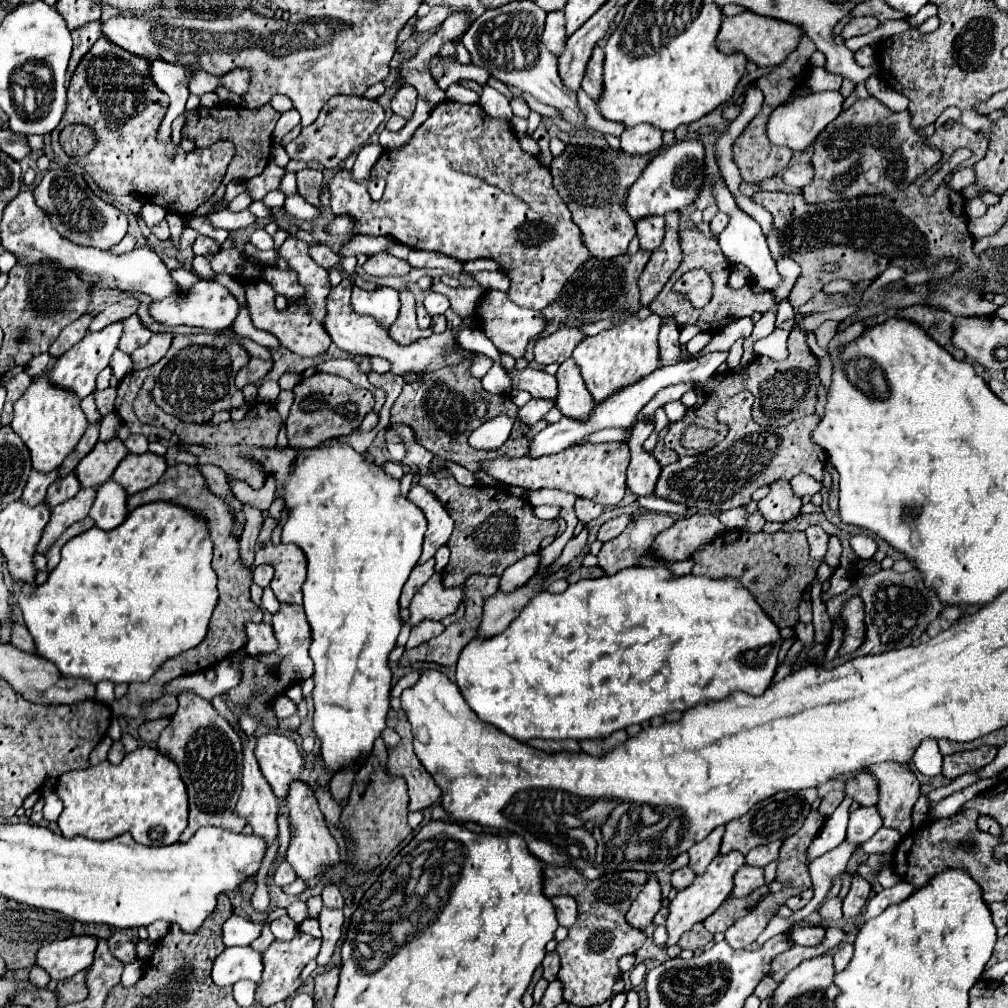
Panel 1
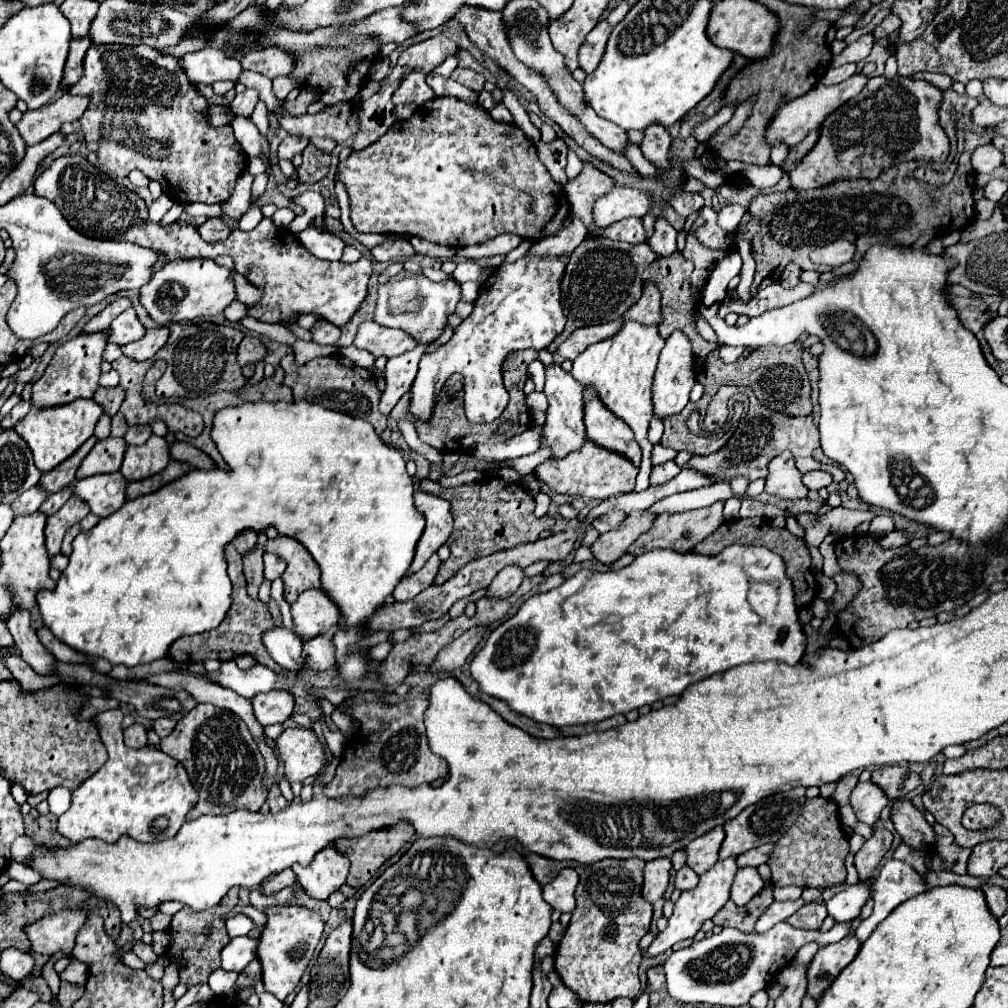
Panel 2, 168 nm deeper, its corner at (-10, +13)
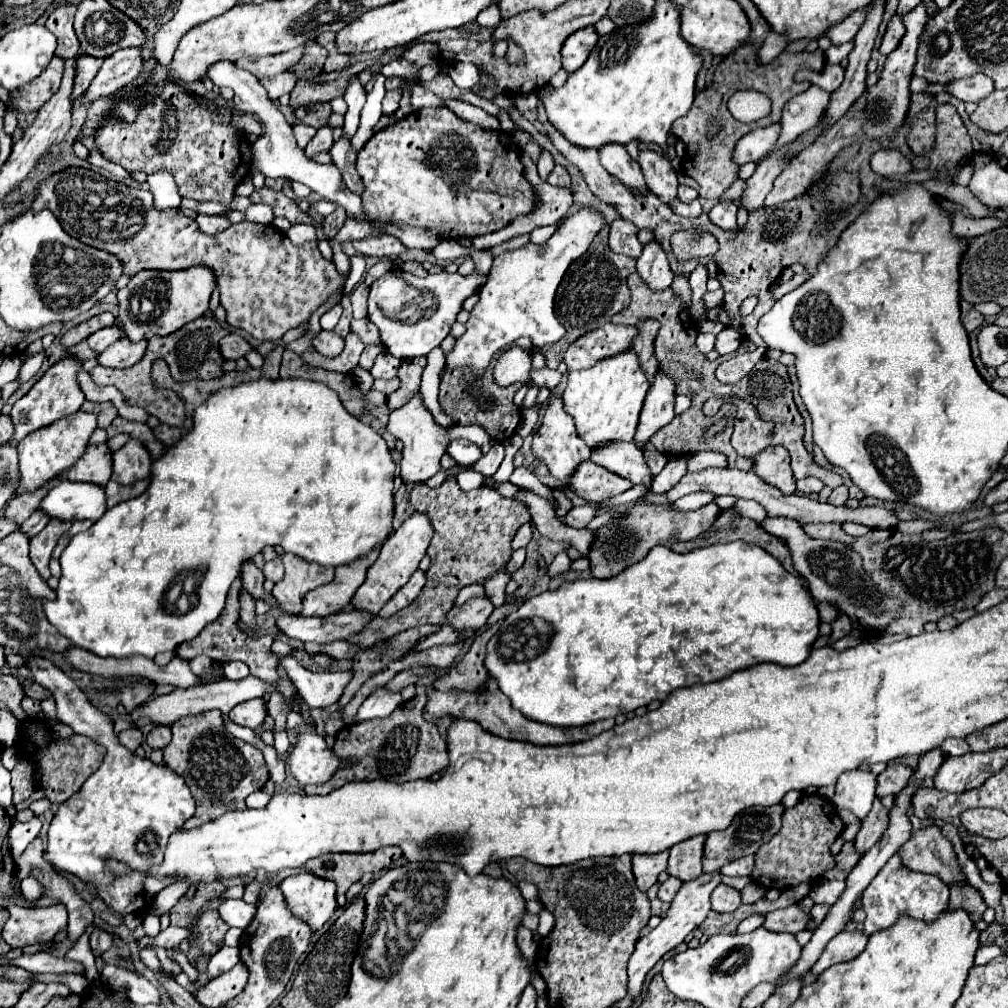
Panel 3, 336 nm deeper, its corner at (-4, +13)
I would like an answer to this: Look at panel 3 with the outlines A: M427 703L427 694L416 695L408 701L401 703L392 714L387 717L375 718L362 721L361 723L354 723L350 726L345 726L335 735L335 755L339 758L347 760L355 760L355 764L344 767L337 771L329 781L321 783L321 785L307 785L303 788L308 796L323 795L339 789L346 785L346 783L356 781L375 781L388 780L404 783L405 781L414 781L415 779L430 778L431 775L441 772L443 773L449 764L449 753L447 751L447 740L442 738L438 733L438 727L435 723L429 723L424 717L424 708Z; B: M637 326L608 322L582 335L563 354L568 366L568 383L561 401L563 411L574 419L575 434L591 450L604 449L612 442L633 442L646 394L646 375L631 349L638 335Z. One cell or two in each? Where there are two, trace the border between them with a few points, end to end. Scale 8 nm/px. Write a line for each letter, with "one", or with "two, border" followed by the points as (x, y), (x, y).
A: one
B: two, border (630, 348), (598, 360), (589, 368), (569, 371)

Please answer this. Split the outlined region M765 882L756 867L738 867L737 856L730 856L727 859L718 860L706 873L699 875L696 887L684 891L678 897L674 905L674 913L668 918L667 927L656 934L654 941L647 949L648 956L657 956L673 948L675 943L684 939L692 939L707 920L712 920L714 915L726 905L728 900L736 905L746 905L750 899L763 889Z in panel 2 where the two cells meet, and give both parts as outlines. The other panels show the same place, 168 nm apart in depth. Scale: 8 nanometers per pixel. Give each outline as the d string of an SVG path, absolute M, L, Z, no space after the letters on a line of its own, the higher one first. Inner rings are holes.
M730 856L727 859L718 860L710 870L699 875L696 887L682 892L678 897L674 905L674 913L668 918L667 927L656 934L654 941L647 949L647 955L657 956L673 948L679 941L692 939L705 921L712 920L714 915L730 900L730 892L738 868L737 856Z
M756 867L738 868L730 892L731 902L738 906L748 904L763 889L764 884Z

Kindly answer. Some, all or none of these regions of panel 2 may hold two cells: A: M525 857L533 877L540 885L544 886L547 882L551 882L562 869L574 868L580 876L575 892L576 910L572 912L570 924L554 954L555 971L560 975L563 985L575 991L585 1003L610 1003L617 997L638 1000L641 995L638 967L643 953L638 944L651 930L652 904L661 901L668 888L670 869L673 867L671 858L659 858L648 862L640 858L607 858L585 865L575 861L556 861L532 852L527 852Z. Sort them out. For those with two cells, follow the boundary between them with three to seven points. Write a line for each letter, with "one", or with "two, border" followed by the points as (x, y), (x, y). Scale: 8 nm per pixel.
A: two, border (646, 862), (643, 866), (640, 893), (651, 904)

